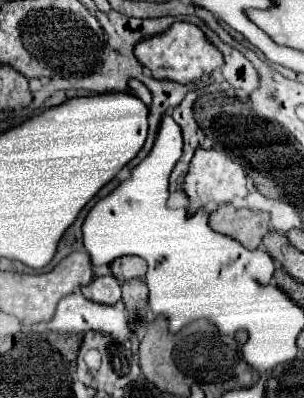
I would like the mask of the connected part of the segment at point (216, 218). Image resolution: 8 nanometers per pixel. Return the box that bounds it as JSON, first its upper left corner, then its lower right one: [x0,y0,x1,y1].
[209,204,269,250]

